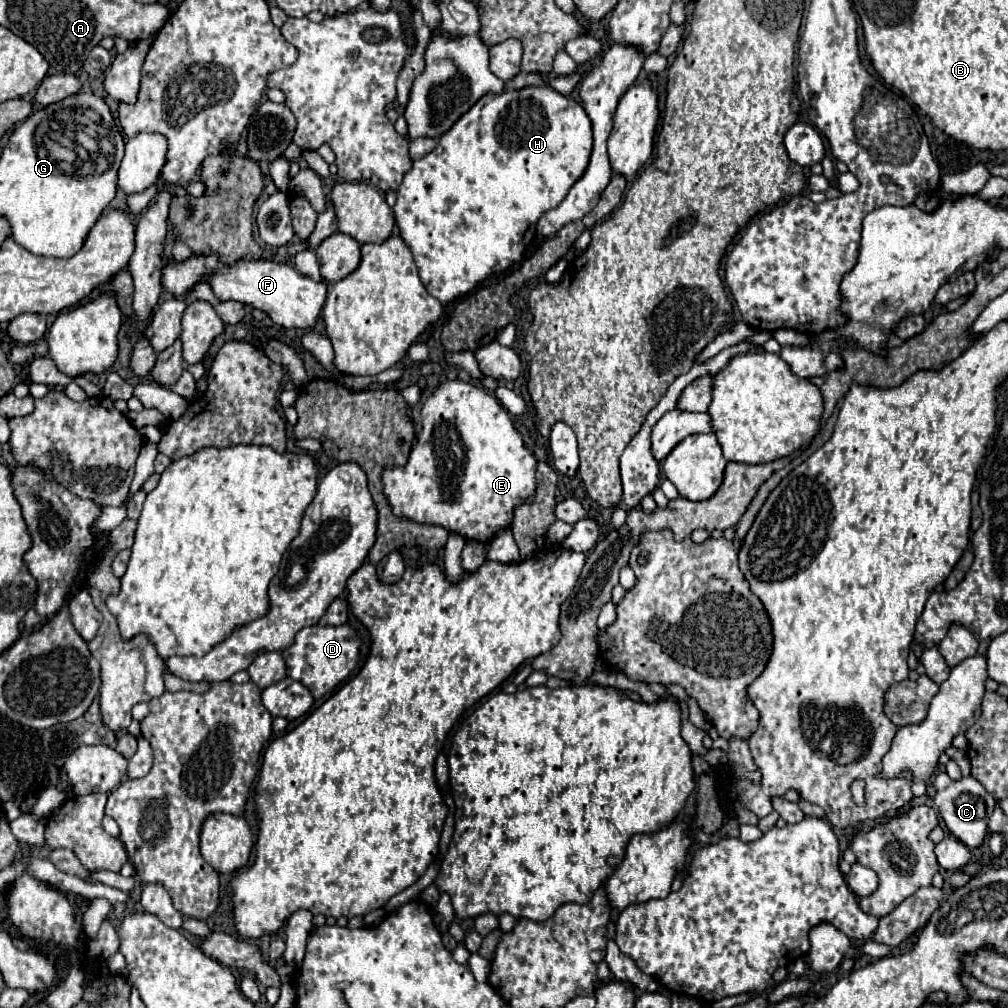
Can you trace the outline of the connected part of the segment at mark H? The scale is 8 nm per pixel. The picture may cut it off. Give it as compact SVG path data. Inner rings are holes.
M525 88L525 90L505 90L501 96L483 96L471 110L467 110L441 138L439 144L433 152L429 152L427 156L423 156L421 160L413 162L413 168L405 174L401 186L397 188L397 202L393 206L393 214L395 214L395 224L399 228L399 234L403 238L403 242L409 246L417 270L419 270L419 278L425 284L427 292L431 296L435 296L441 304L447 304L451 300L455 300L457 296L467 294L469 290L473 290L479 282L483 282L485 278L489 278L491 274L509 270L513 264L523 260L523 250L533 242L535 238L535 226L537 220L543 212L555 208L561 204L561 200L567 196L569 188L581 178L581 174L585 172L587 164L589 164L589 156L591 156L591 148L593 148L593 134L591 134L591 122L589 116L585 114L583 106L567 96L561 96L559 92L555 92L553 88Z

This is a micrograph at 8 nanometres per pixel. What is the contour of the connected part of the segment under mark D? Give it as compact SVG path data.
M349 624L341 626L307 626L297 632L293 644L283 650L283 658L287 664L287 676L301 682L309 688L315 700L331 696L331 692L349 678L349 674L357 668L361 656L361 638L357 630Z

